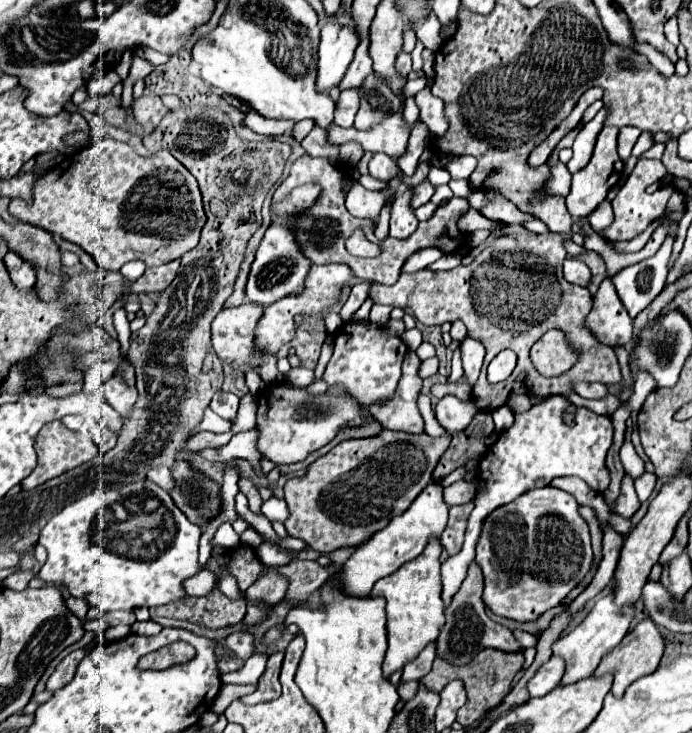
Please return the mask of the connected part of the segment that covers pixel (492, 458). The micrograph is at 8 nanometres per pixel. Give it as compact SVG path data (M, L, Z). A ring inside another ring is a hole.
M562 395L546 397L544 401L536 403L530 411L516 413L516 423L508 431L504 431L492 447L488 447L486 455L478 463L478 479L484 479L486 487L482 493L476 495L474 511L470 513L468 519L462 551L458 555L448 557L442 563L444 605L450 603L452 595L458 591L458 587L466 577L470 561L474 561L474 545L478 541L484 517L496 507L514 501L516 497L520 497L530 489L550 485L554 477L562 477L562 475L580 477L588 483L588 487L592 487L598 493L606 491L610 485L610 475L604 459L608 449L612 447L612 437L614 437L614 427L610 417L596 415L586 407L576 407L570 403L568 397ZM570 407L574 409L574 425L566 425L562 421L566 409Z

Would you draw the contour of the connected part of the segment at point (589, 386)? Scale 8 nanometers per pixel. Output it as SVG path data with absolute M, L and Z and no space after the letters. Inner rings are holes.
M578 383L576 393L588 399L602 399L608 395L608 387L604 383Z

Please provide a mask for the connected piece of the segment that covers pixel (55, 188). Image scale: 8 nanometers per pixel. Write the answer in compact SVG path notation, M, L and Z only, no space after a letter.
M114 139L94 141L90 147L66 157L34 185L32 205L22 199L10 201L10 215L16 219L26 219L22 223L42 227L52 235L60 235L80 245L96 259L100 269L112 271L118 271L132 259L142 259L148 267L180 259L186 251L198 245L200 229L206 223L198 183L190 171L174 155L170 155L170 151L140 157L130 145Z

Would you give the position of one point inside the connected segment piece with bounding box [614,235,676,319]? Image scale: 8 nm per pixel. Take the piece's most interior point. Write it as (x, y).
(637, 285)

